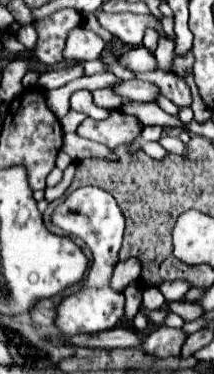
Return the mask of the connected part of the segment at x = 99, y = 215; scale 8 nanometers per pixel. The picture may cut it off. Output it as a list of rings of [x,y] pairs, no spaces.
[[[81,187],[75,189],[51,215],[53,225],[61,227],[63,231],[69,231],[69,235],[81,237],[85,245],[93,253],[93,265],[87,275],[87,279],[79,285],[77,291],[63,297],[61,303],[55,309],[55,327],[61,335],[81,335],[81,333],[99,333],[113,329],[125,313],[125,297],[121,291],[115,291],[111,287],[113,269],[119,261],[119,249],[125,229],[125,219],[121,209],[117,207],[111,193],[99,189],[99,187]]]

